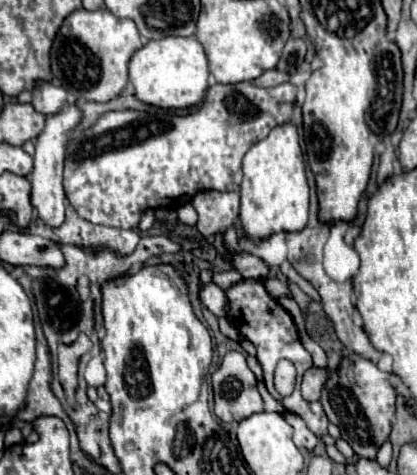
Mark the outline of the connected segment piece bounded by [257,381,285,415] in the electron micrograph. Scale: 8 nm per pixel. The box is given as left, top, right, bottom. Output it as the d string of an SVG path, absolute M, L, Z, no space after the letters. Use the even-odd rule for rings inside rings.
M259 381L259 393L261 393L261 397L263 397L263 401L265 401L265 411L275 411L275 413L285 413L285 407L277 401L277 399L273 399L271 395L269 395L269 391L265 389L265 383L263 381Z

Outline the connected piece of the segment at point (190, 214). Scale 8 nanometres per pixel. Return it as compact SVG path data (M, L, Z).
M189 203L177 209L177 217L179 217L179 221L183 221L187 225L195 225L197 223L197 213L195 213L193 205L189 205Z

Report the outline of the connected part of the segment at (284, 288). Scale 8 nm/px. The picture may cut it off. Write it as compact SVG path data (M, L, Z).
M269 279L269 281L265 283L265 289L267 289L269 294L276 299L283 297L283 295L291 295L289 285L287 285L285 281L279 281L279 279Z

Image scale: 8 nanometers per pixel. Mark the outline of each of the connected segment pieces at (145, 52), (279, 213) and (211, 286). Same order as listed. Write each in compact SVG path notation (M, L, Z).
M165 37L149 41L133 53L129 61L129 79L139 101L161 109L187 109L199 105L209 87L207 55L195 37Z
M293 123L271 129L263 141L255 143L245 153L243 175L239 219L245 239L261 243L279 231L303 231L309 215L309 185L305 177L297 127Z
M207 283L199 287L199 301L215 315L215 317L223 317L227 311L227 297L225 291L219 289L215 283Z

